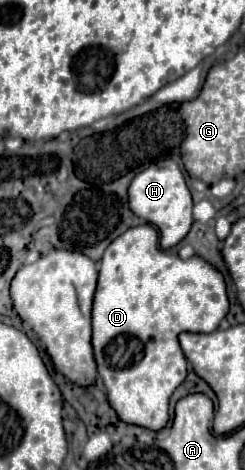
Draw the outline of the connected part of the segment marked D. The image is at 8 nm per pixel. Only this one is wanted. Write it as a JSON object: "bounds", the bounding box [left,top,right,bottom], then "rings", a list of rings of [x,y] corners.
{"bounds":[91,224,226,432],"rings":[[[150,224],[118,236],[100,260],[91,323],[98,374],[120,420],[154,432],[162,430],[168,424],[168,400],[188,374],[178,334],[214,332],[226,314],[224,276],[204,258],[182,259],[176,249],[160,248],[158,231]]]}

